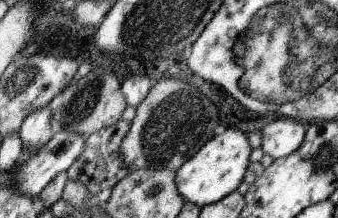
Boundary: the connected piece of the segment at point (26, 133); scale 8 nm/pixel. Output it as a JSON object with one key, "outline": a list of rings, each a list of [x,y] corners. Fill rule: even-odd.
{"outline":[[[48,105],[32,110],[20,124],[18,137],[22,142],[22,147],[26,146],[32,151],[32,155],[38,153],[38,150],[51,140],[52,134],[49,125],[52,111]]]}

